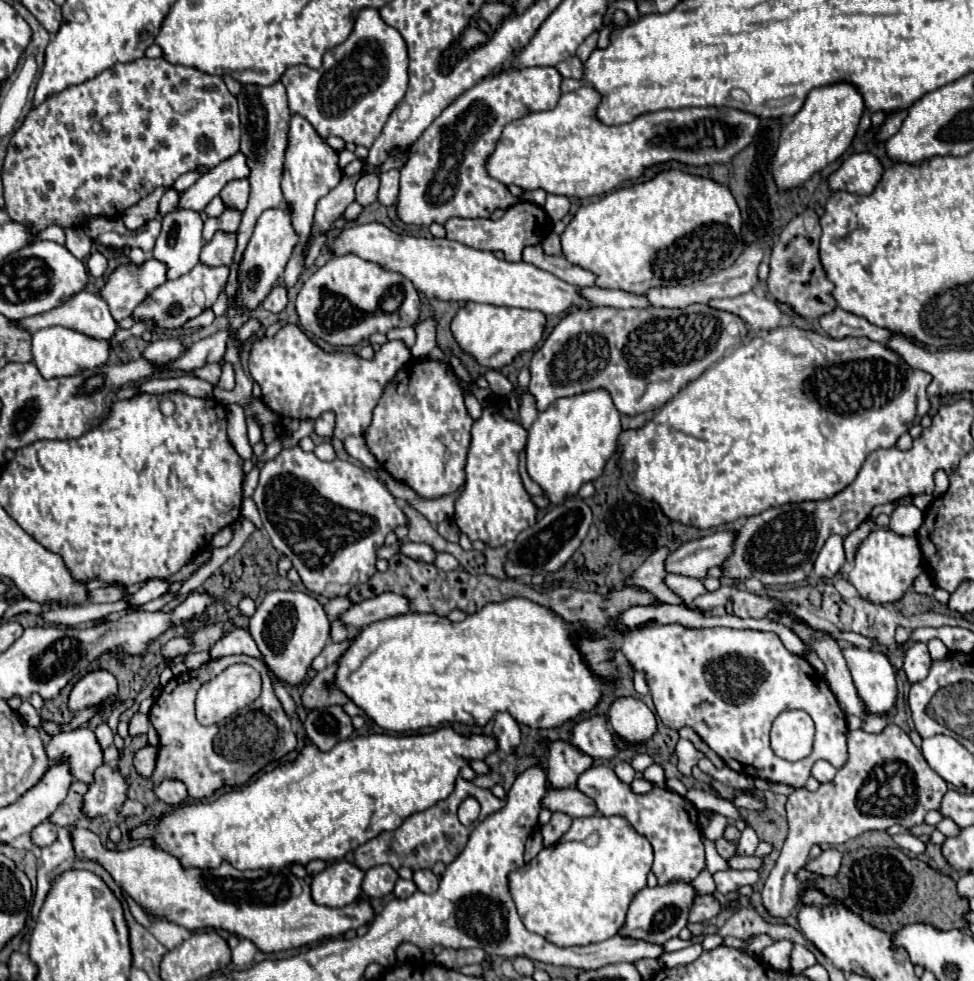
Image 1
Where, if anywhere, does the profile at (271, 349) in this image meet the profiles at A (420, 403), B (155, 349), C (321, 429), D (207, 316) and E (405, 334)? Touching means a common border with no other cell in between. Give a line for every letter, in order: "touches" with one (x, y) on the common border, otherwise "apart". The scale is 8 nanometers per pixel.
A: touches (381, 396)
B: apart
C: touches (335, 418)
D: apart
E: touches (401, 341)

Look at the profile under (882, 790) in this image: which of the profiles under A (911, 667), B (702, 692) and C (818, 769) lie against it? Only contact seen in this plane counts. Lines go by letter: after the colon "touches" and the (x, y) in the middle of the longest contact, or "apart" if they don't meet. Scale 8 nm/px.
A: apart
B: touches (847, 751)
C: touches (831, 780)

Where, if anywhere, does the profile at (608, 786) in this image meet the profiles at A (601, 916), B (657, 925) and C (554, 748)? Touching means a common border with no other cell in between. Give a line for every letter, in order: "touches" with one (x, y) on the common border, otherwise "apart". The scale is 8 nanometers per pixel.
A: touches (635, 831)
B: touches (674, 881)
C: touches (579, 775)

